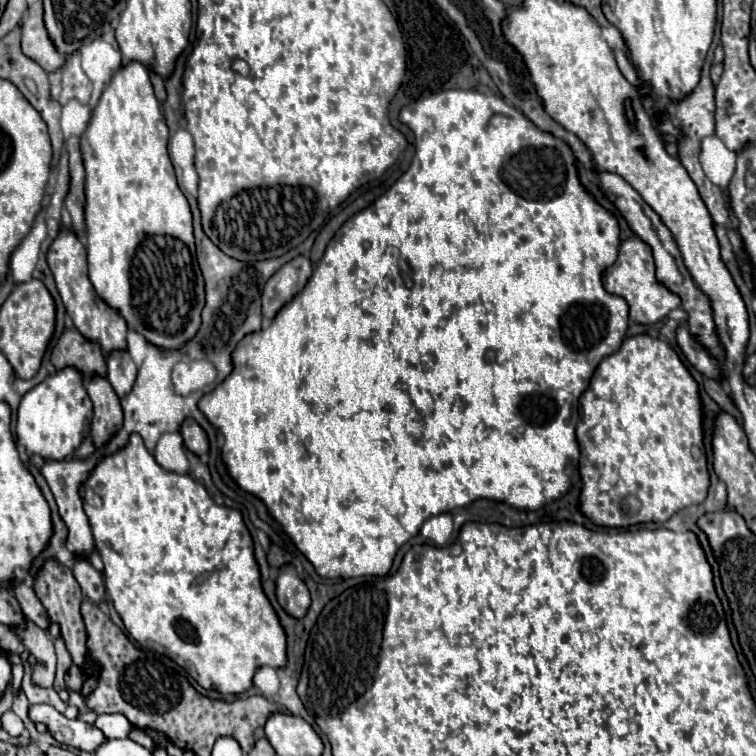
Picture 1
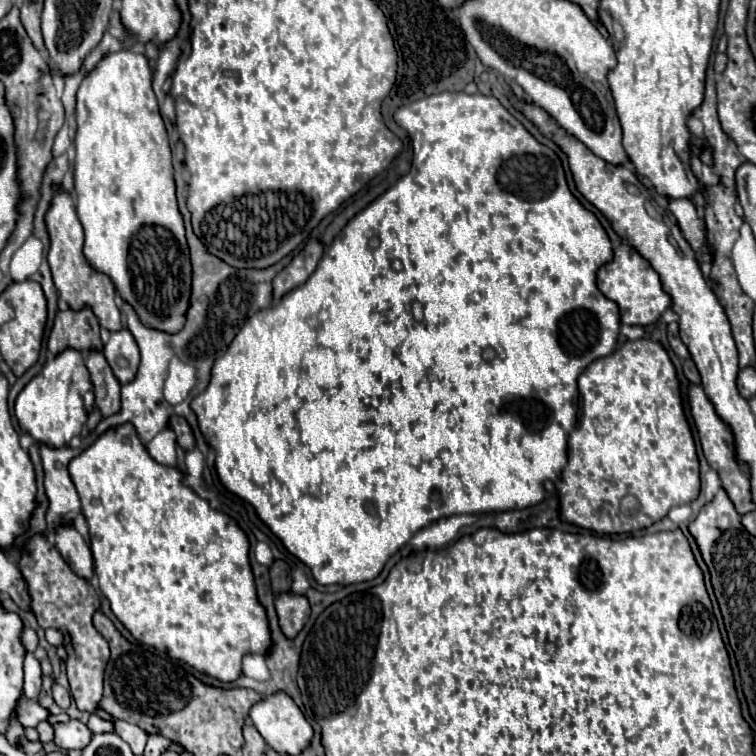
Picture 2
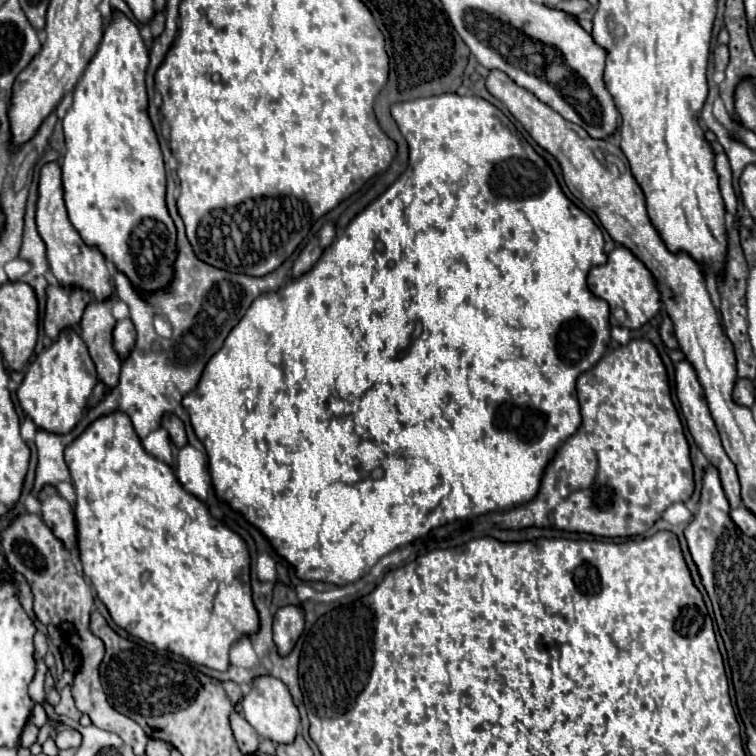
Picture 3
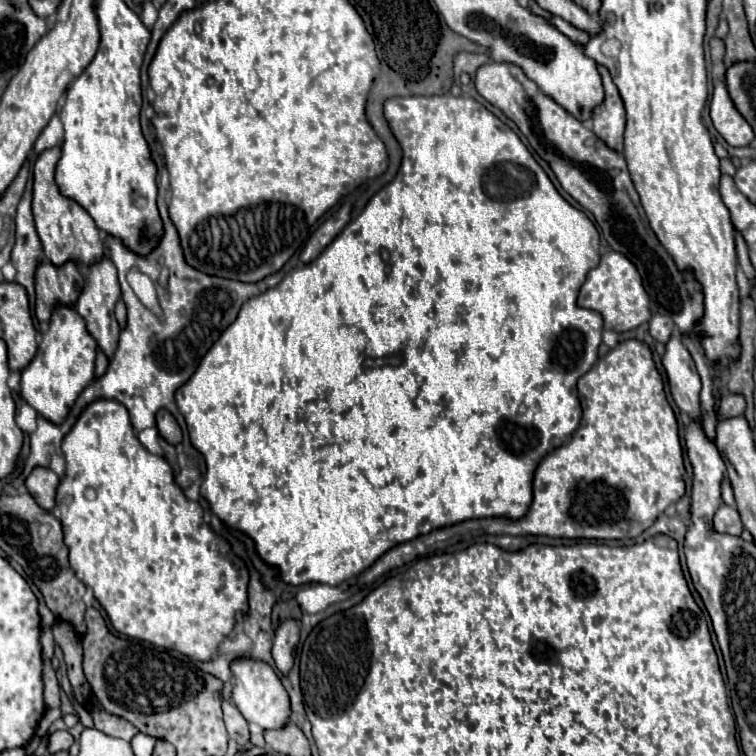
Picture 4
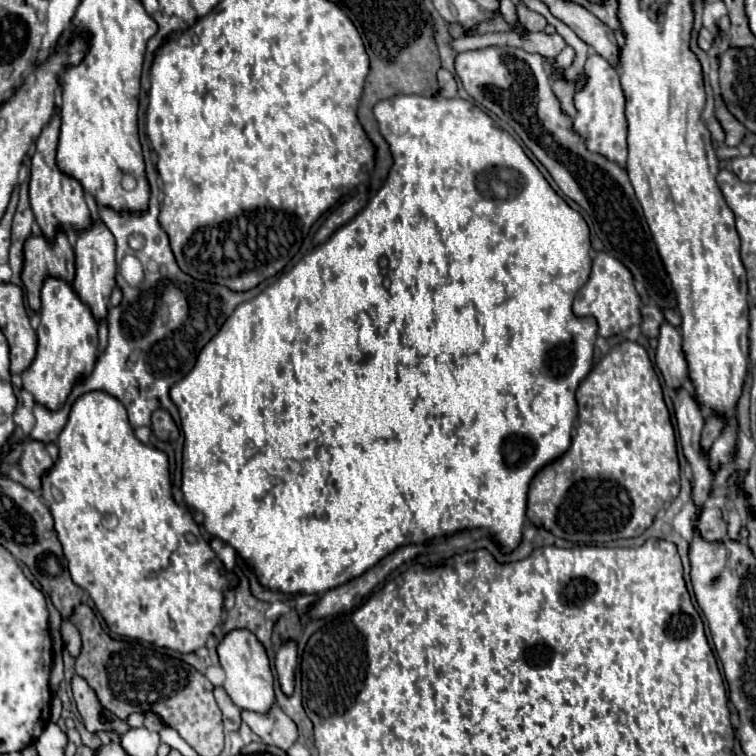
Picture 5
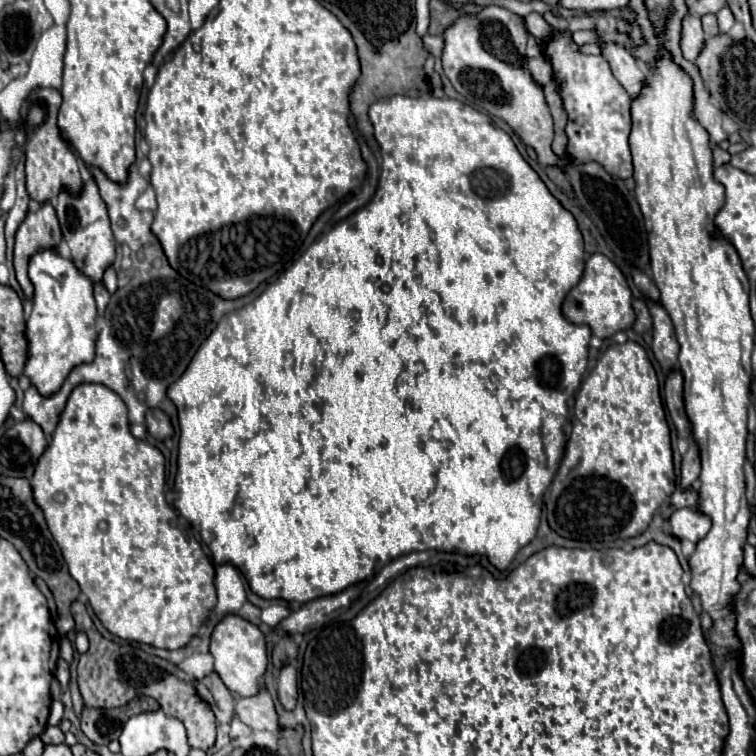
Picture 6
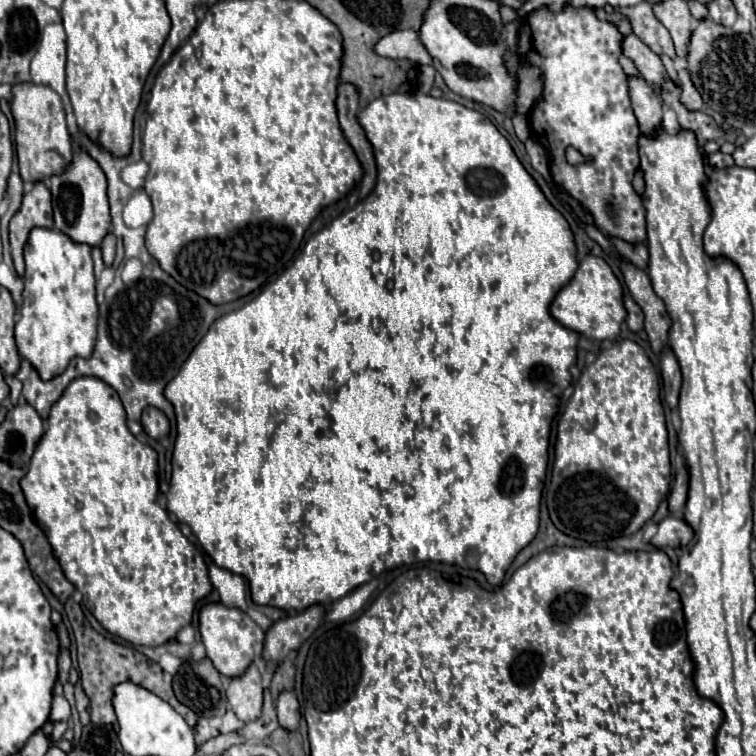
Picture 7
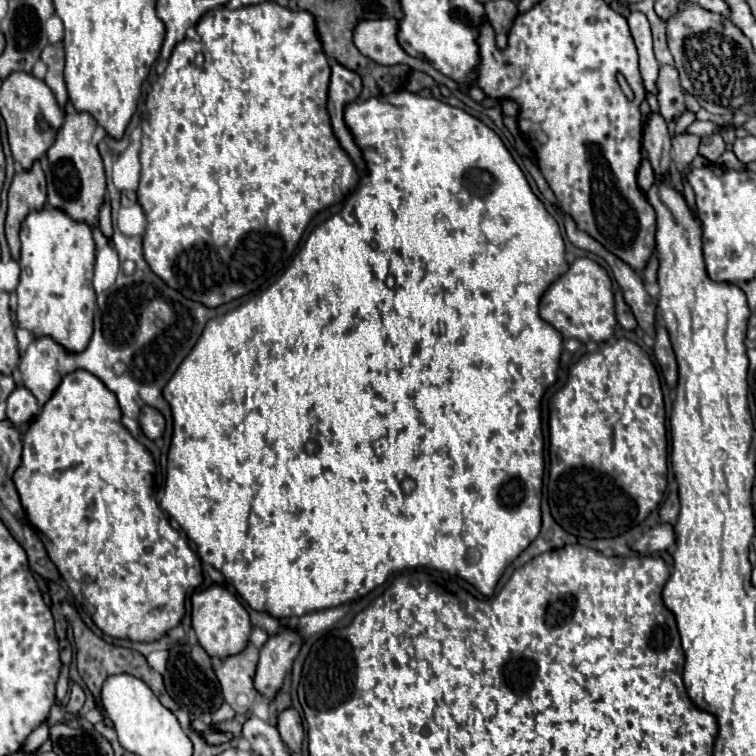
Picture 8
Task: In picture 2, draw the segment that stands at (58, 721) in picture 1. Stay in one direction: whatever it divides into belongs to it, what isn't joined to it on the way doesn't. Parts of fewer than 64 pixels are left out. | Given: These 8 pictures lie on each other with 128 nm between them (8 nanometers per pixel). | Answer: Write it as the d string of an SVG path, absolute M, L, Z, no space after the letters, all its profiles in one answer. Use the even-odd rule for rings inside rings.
M20 696L18 698L18 704L16 704L16 714L18 714L18 720L24 728L36 728L37 724L42 721L48 720L50 712L46 708L42 708L36 700L30 700L28 696ZM68 720L68 722L58 722L52 726L54 728L54 742L64 748L76 748L82 750L90 744L92 740L92 732L88 730L86 724L82 724L80 720Z

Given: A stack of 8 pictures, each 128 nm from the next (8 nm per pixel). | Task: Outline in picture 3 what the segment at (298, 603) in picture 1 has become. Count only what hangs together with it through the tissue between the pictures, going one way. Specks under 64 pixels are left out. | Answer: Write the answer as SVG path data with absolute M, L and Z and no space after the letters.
M282 606L274 614L274 642L282 654L288 654L304 630L304 612L300 606Z

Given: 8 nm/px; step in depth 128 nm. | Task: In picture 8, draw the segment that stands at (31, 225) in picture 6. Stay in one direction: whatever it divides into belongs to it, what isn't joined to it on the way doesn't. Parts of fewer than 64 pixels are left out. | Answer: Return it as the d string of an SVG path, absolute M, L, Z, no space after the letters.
M38 162L32 170L18 172L12 180L8 192L8 218L6 218L6 240L12 252L12 258L20 258L20 224L30 212L46 208L46 178Z

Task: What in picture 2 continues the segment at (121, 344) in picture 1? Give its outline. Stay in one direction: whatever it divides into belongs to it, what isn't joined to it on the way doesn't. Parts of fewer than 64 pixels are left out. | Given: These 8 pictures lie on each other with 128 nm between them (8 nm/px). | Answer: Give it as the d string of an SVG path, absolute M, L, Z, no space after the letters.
M58 190L52 206L46 214L46 226L48 226L48 234L50 234L50 250L48 250L48 264L52 270L52 278L54 284L58 288L60 298L72 308L72 310L82 310L82 308L90 308L100 326L108 332L118 332L122 330L122 322L120 322L120 310L116 306L116 290L114 284L110 282L108 276L96 272L94 268L90 268L90 264L86 262L84 254L82 254L82 246L84 246L84 232L82 232L82 224L76 216L76 208L74 208L74 198L64 192Z

